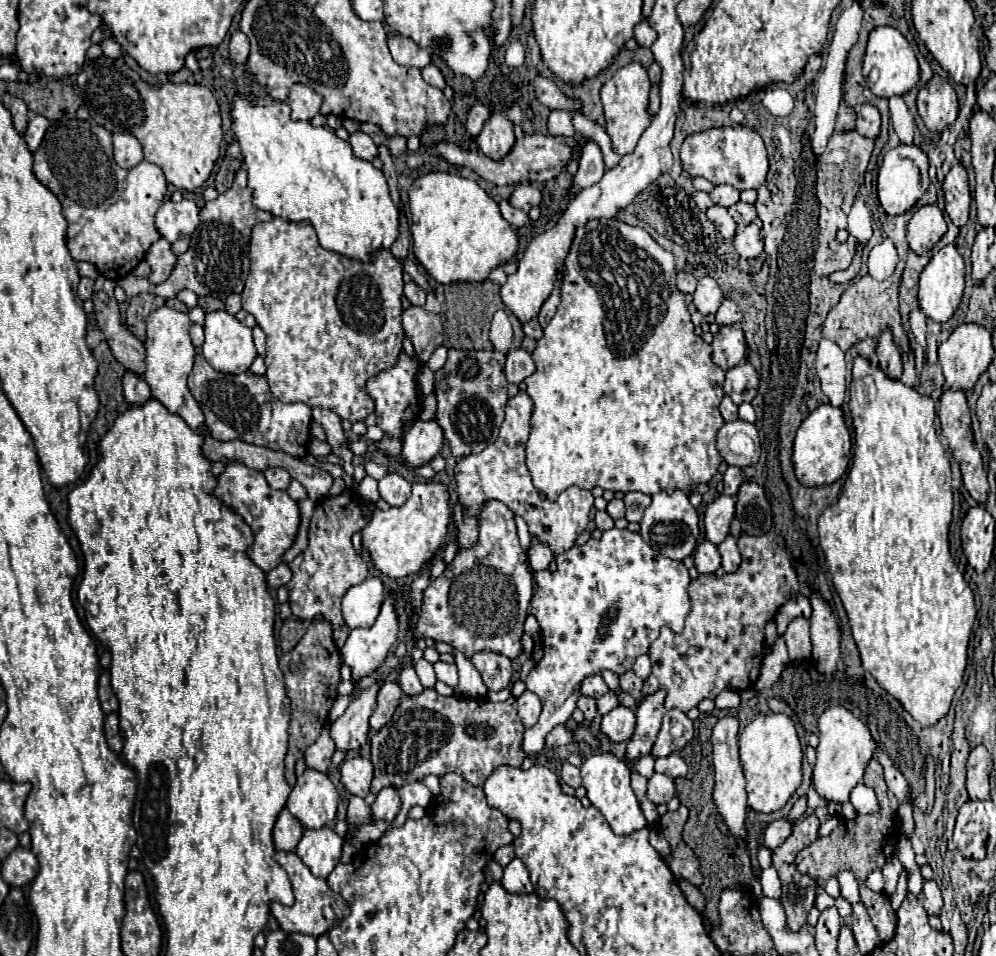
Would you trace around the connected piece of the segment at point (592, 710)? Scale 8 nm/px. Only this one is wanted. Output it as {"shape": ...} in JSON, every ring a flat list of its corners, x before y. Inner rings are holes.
{"shape":[[582,695,578,699,578,709,584,713,584,717,596,717,596,701,592,697]]}

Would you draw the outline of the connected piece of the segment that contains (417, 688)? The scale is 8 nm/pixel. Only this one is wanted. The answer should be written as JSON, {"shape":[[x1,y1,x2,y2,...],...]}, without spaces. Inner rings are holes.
{"shape":[[406,667,400,673,400,687,406,695,420,695,424,691,424,687,420,685,420,679,414,671,414,667]]}

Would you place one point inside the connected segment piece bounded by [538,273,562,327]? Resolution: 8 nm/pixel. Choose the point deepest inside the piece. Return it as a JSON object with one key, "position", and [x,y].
{"position":[548,309]}

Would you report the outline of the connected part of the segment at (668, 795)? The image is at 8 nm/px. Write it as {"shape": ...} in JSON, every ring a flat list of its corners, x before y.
{"shape":[[654,773,654,775,648,779,646,797,648,797,648,801,652,801,654,805,666,805,674,795,676,795,674,779,670,779,670,777,662,775,662,773]]}

